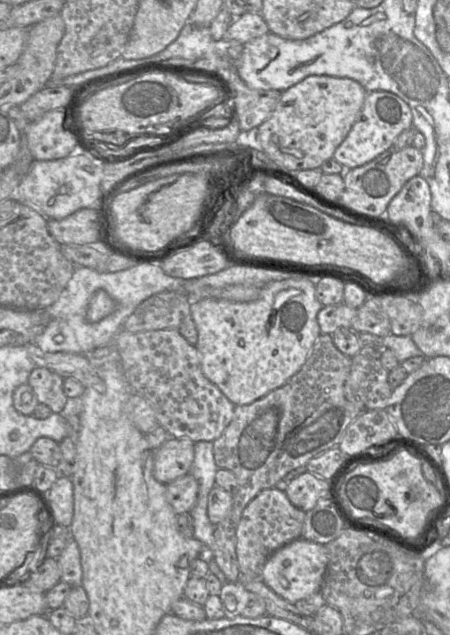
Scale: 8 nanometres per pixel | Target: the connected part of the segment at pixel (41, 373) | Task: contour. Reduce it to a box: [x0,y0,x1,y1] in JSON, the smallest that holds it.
[27,367,68,413]

